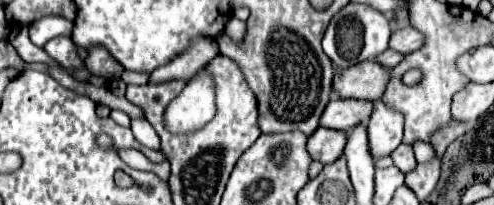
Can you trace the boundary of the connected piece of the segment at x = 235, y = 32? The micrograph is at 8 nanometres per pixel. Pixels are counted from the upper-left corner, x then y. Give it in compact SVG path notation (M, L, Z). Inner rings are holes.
M231 16L229 22L227 22L227 26L225 26L225 32L229 34L229 38L241 40L241 36L245 34L245 22L241 22L241 20L237 20L235 16Z

